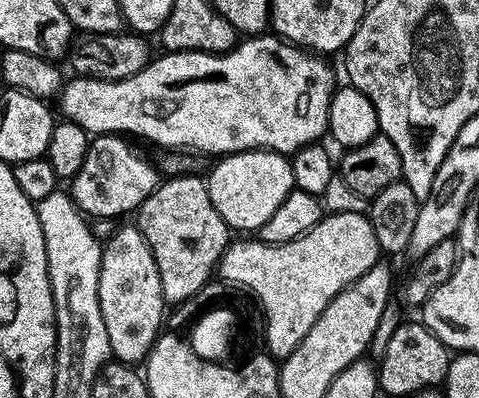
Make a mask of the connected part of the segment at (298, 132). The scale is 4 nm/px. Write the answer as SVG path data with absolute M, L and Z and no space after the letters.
M254 34L243 42L235 43L229 52L166 52L162 57L151 59L149 64L140 70L140 74L132 74L132 78L123 80L97 80L91 76L74 76L67 79L62 85L60 101L62 100L62 116L79 124L88 134L105 136L107 134L125 134L127 137L139 136L142 140L151 140L154 144L166 148L162 150L189 150L194 152L211 152L214 158L221 158L232 152L244 152L247 150L265 150L267 152L281 152L293 154L304 146L321 141L327 135L330 123L328 122L328 110L336 91L334 84L334 72L325 64L321 55L307 49L300 48L296 44L284 40L273 34Z

